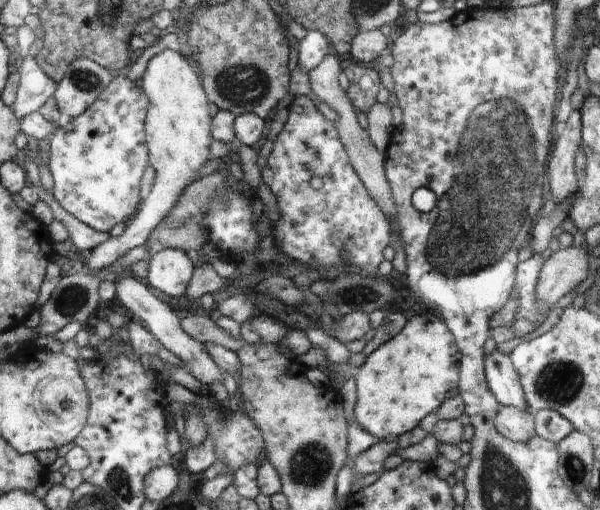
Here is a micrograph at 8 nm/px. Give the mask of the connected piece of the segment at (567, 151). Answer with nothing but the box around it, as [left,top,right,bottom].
[548,111,584,205]

